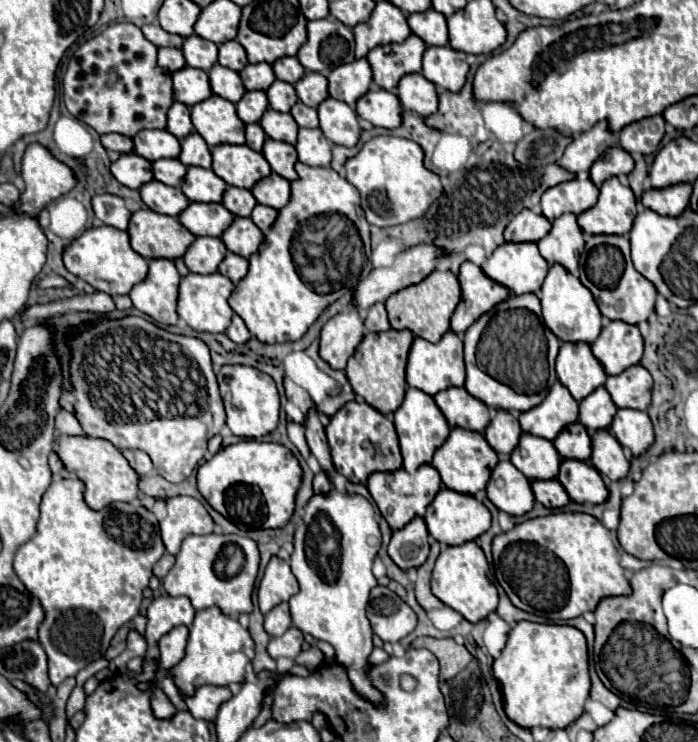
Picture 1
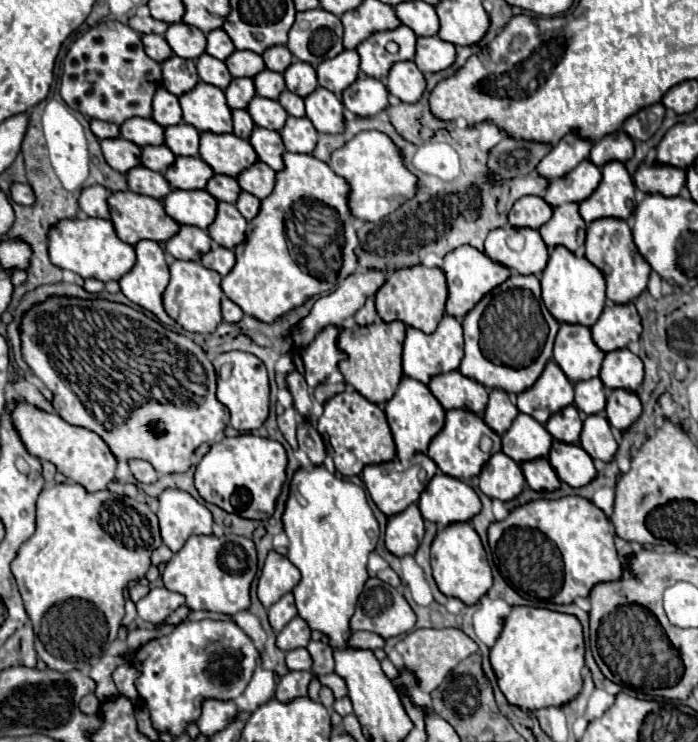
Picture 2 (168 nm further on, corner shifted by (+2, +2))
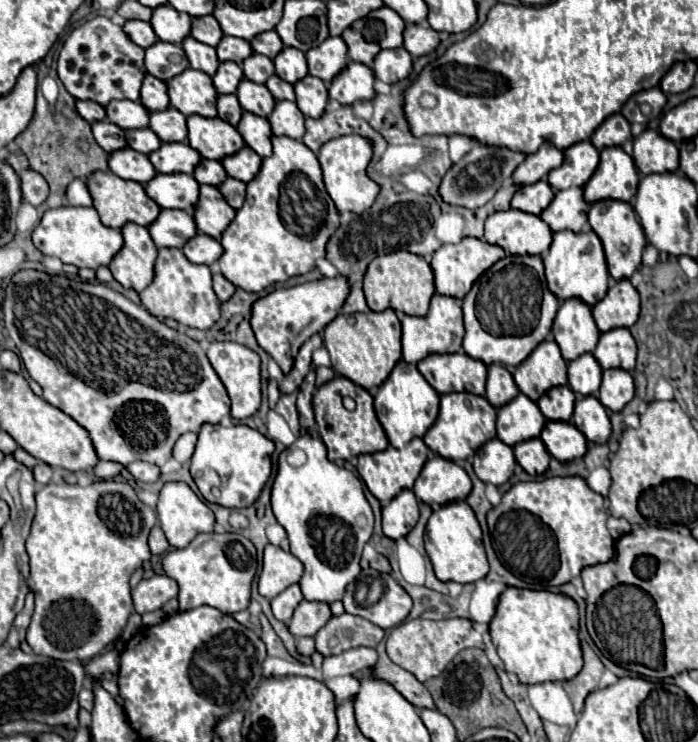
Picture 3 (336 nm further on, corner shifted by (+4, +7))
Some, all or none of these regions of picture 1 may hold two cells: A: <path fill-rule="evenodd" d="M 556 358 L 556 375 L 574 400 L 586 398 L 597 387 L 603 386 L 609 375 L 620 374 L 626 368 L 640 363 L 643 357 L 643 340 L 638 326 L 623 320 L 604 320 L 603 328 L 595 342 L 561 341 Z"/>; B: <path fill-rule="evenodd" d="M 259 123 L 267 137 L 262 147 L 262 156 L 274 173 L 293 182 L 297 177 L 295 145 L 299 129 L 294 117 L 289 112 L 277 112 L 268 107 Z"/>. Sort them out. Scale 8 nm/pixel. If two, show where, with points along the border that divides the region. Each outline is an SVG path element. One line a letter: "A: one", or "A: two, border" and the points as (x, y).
A: two, border (590, 344), (593, 355), (609, 374)
B: two, border (267, 137), (286, 141), (294, 145)

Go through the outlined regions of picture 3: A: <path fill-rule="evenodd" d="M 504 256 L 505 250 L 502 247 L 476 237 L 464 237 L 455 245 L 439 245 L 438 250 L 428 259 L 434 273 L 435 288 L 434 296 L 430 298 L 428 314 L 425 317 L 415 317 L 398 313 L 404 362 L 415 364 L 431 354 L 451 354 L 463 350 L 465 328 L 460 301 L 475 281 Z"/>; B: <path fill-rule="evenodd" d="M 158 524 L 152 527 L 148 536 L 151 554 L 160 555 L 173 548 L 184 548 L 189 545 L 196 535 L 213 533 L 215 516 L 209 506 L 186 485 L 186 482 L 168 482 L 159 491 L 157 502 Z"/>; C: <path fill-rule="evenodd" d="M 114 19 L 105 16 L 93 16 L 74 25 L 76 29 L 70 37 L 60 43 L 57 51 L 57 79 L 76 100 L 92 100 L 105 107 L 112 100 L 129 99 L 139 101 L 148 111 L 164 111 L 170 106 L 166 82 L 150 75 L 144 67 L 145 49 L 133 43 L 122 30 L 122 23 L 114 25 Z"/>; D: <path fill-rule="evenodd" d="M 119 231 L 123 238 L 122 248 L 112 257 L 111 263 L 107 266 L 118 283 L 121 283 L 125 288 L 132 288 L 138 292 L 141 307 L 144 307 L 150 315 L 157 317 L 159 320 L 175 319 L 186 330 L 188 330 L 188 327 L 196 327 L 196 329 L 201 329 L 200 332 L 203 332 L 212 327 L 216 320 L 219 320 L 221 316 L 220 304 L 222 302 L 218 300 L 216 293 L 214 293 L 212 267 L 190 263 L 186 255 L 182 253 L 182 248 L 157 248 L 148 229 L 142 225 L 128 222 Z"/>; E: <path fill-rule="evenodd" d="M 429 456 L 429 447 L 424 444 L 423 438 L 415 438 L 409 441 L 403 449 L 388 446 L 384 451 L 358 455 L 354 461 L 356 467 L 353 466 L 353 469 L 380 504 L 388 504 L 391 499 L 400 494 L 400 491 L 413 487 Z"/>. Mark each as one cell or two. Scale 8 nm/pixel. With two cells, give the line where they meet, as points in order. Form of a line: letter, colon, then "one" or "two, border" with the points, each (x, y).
A: two, border (435, 292), (447, 294), (459, 301)
B: two, border (158, 522), (164, 535), (171, 548)
C: two, border (146, 71), (139, 89), (139, 100)
D: two, border (158, 248), (153, 265), (153, 277), (138, 292)
E: one

